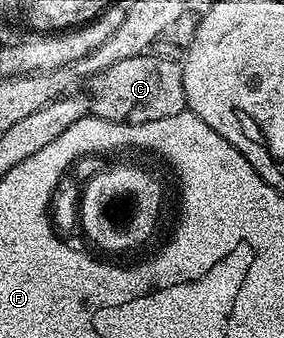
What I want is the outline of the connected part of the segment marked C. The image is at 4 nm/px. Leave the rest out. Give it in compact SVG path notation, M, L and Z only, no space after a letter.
M144 53L128 57L125 61L117 61L117 65L109 65L109 69L91 76L90 94L93 96L98 118L114 123L148 123L176 115L186 108L182 66L176 60L174 63L171 59L151 54Z

